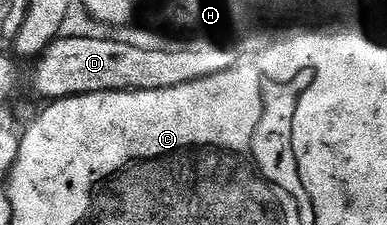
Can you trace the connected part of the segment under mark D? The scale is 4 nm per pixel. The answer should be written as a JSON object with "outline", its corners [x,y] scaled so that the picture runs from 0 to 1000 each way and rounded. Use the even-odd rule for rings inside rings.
{"outline":[[[189,151],[150,164],[98,244],[85,284],[85,387],[116,449],[181,440],[258,404],[398,404],[483,378],[556,324],[597,307],[615,271],[605,222],[525,204],[501,227],[437,231],[351,227],[344,209],[305,204],[284,164],[240,178]]]}

